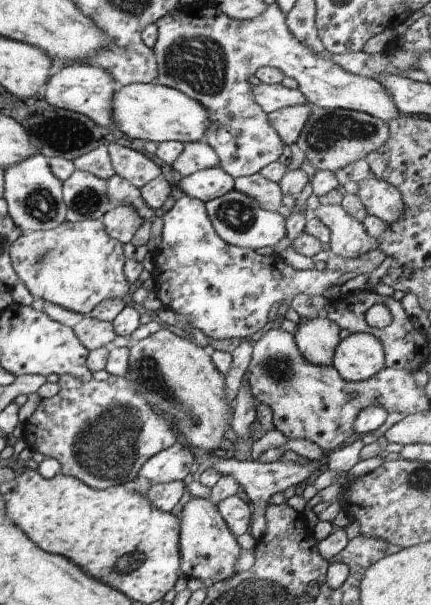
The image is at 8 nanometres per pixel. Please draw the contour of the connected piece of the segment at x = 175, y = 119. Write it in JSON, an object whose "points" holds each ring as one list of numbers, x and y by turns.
{"points":[[159,82,133,83,119,87,112,96,112,124,114,128,129,136,153,142,177,141,189,143,205,140,213,126,209,110,183,91]]}

